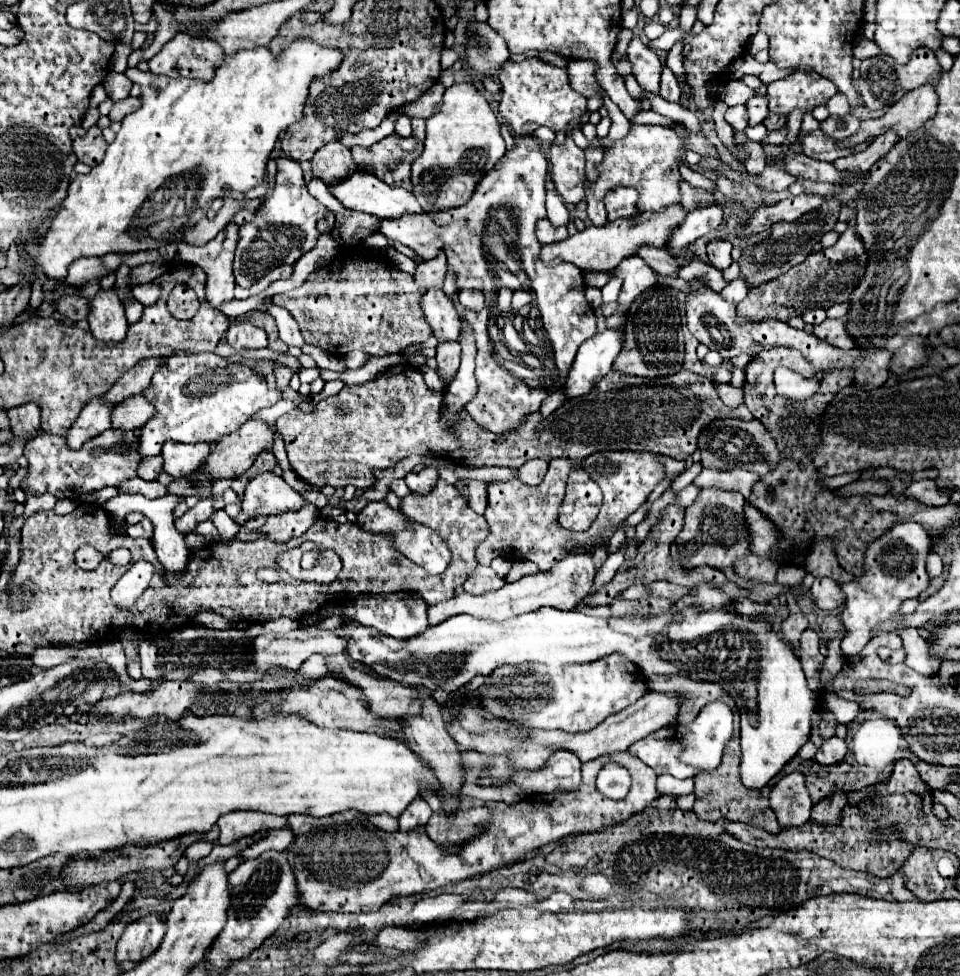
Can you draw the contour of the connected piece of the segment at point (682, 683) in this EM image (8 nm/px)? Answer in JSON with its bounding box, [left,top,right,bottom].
[650,676,736,726]

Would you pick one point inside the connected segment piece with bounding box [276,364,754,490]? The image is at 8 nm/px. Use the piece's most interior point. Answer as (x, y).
(345, 447)

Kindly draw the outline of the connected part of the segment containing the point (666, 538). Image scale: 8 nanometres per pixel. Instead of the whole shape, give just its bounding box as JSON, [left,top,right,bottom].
[580,504,700,608]

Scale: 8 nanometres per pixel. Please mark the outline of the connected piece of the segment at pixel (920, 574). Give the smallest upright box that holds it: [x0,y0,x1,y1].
[840,522,932,656]

